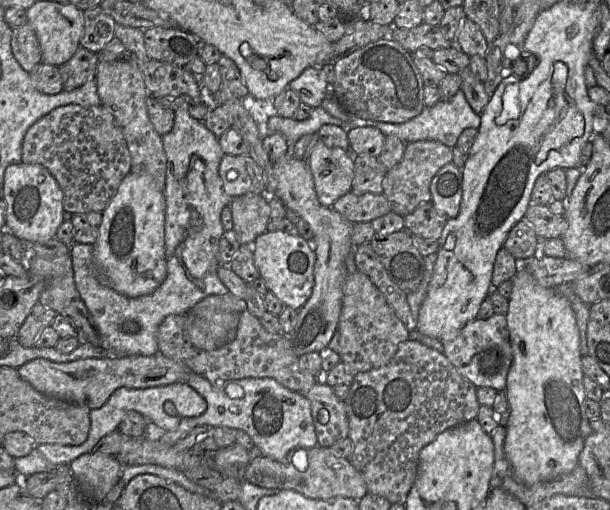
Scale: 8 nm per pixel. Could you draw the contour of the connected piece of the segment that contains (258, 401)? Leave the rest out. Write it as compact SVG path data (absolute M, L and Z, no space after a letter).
M190 373L186 383L207 401L207 409L198 417L184 418L175 431L158 432L159 440L167 445L174 446L193 428L203 425L243 430L250 435L264 456L280 462L285 461L292 450L311 449L318 445L308 398L272 378L244 378L212 383L199 374Z

